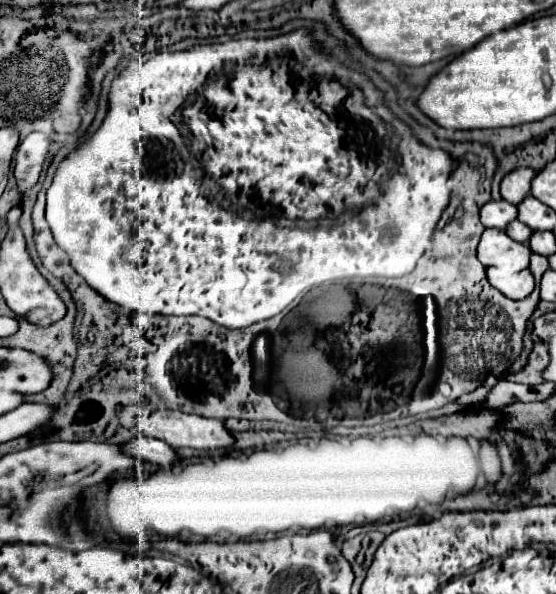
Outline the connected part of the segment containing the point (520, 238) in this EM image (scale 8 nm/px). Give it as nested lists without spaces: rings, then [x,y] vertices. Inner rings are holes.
[[[513,220],[511,224],[507,224],[505,234],[507,234],[507,236],[511,236],[513,240],[517,240],[517,242],[527,244],[527,240],[529,240],[529,236],[531,236],[531,228],[529,228],[529,226],[525,226],[525,224],[521,224],[519,220]]]

